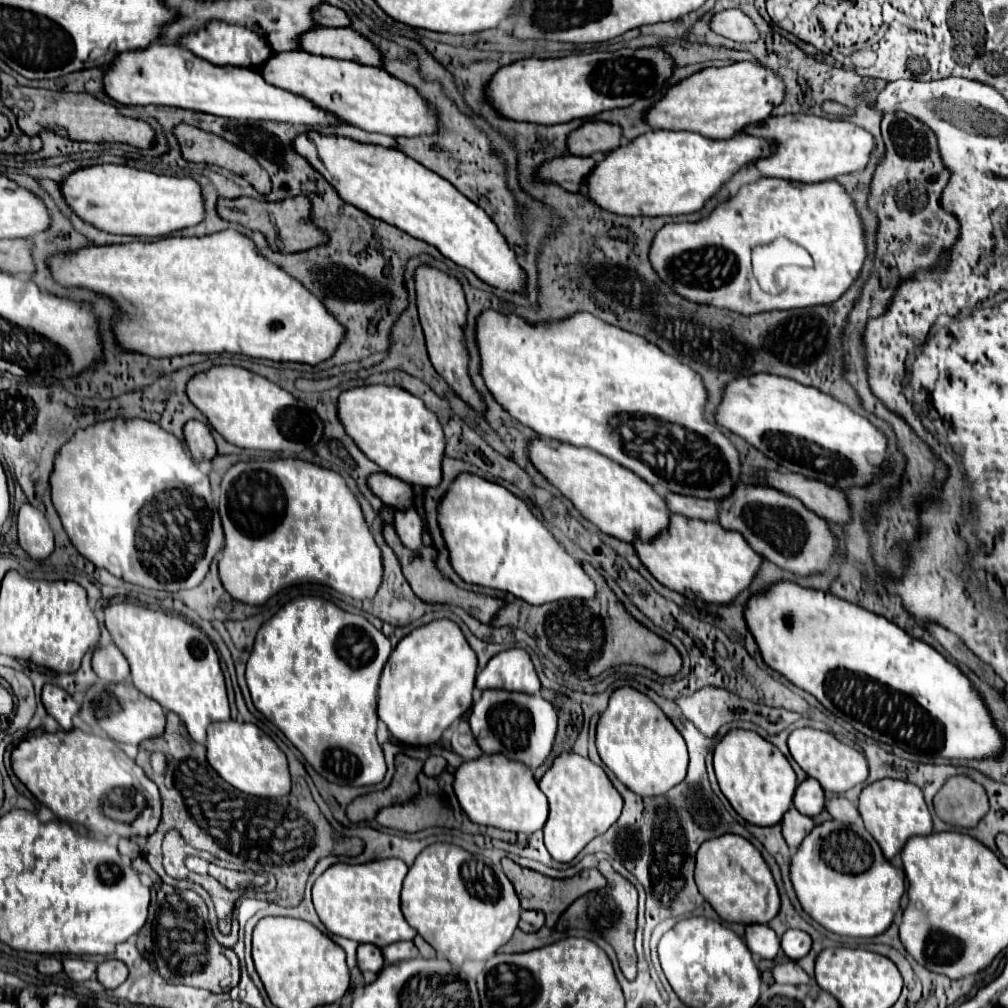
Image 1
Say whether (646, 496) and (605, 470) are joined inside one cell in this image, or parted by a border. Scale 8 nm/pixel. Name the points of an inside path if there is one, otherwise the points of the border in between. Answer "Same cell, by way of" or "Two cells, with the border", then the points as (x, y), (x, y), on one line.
Same cell, by way of (638, 496)

